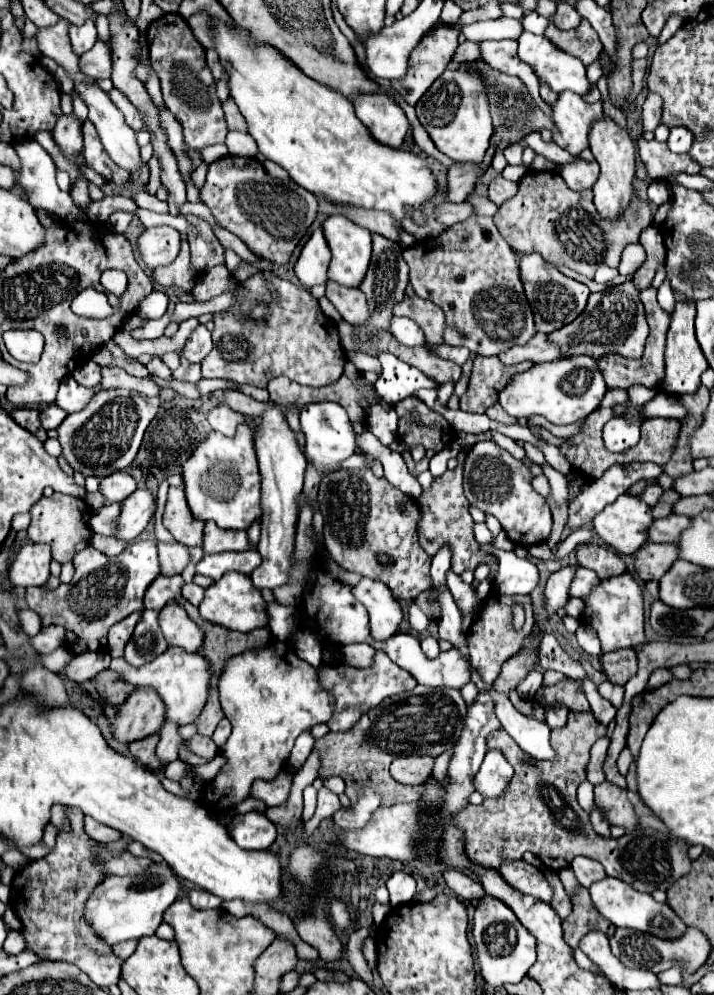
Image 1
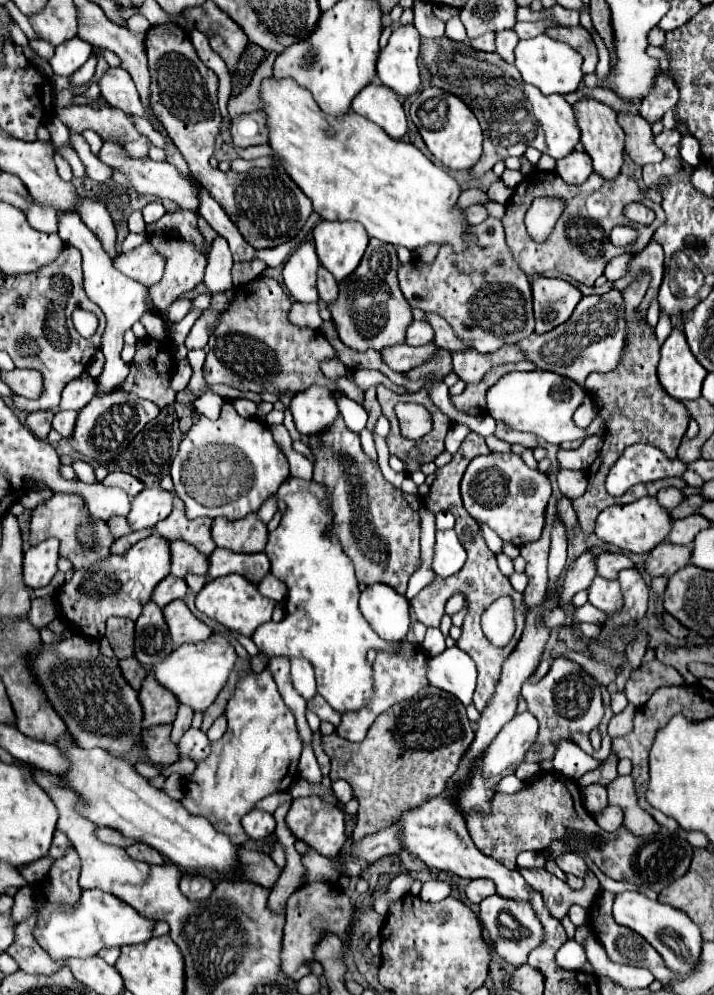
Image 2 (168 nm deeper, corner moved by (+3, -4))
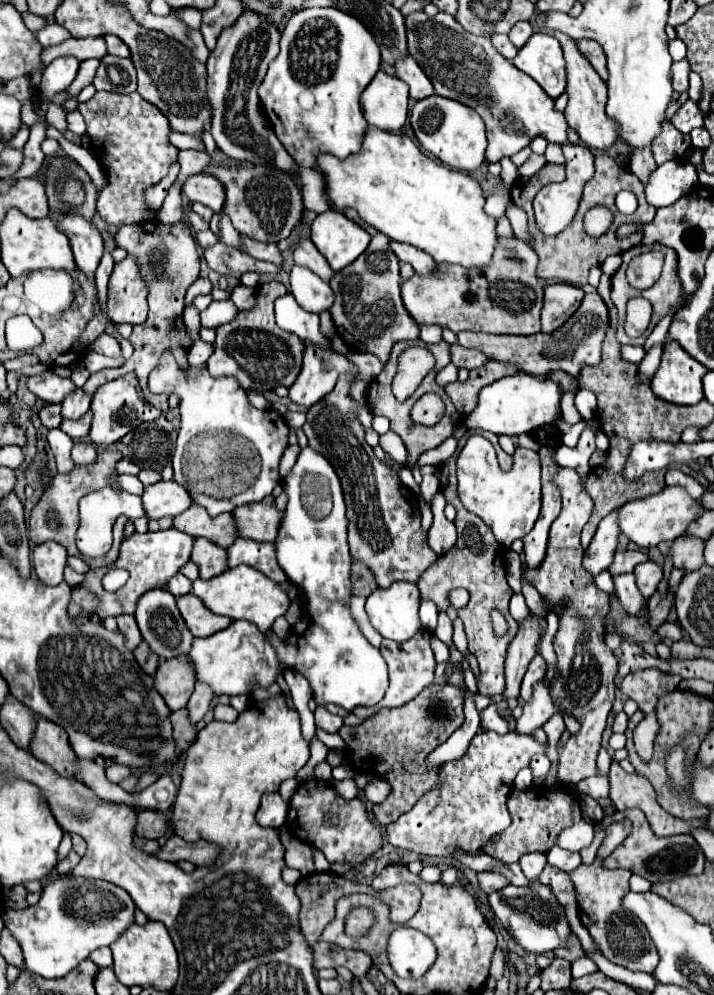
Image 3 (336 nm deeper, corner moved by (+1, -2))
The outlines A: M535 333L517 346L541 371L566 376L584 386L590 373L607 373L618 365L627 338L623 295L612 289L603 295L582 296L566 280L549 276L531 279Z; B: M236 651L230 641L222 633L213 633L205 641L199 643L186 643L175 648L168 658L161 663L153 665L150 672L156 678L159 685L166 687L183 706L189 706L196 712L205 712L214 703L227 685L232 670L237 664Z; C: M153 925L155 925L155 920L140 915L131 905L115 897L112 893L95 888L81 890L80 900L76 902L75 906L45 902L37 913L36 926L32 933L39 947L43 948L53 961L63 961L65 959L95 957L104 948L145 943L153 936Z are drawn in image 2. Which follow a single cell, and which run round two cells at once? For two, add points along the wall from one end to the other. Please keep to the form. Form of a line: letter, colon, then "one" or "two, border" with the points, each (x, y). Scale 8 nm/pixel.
A: two, border (582, 296), (566, 320), (547, 332), (535, 332)
B: one
C: one

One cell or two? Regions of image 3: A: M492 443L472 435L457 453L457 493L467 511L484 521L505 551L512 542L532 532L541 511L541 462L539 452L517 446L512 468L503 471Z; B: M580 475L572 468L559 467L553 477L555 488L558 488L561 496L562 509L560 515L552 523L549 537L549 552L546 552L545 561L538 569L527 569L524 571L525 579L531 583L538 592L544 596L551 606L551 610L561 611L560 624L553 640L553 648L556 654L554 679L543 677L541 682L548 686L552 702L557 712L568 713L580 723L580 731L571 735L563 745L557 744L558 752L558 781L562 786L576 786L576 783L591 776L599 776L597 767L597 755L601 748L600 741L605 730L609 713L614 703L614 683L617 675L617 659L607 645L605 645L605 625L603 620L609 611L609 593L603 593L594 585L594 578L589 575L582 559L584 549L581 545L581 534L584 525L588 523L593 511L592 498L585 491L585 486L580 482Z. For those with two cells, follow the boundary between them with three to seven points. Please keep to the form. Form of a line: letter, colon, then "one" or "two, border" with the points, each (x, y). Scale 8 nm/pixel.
A: one
B: one

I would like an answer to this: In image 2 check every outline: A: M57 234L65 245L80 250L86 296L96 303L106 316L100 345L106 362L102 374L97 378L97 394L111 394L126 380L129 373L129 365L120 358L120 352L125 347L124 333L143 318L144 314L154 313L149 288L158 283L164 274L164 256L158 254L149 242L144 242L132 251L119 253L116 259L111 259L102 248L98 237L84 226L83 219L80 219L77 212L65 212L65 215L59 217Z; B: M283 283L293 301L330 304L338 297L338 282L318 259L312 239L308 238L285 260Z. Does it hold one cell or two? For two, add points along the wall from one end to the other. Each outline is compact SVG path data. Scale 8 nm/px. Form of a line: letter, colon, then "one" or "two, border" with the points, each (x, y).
A: two, border (113, 260), (112, 264), (124, 275), (139, 281), (148, 288)
B: two, border (320, 265), (317, 267), (316, 272), (316, 289), (320, 302)

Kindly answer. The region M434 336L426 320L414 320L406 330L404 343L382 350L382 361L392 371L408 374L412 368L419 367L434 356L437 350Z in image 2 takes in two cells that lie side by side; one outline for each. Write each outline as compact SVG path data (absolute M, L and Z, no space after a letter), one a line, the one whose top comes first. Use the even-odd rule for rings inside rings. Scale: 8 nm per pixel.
M414 320L406 330L406 343L409 346L421 346L434 341L431 325L426 321Z
M406 342L388 346L381 352L382 361L392 371L408 374L412 368L428 362L436 353L437 345L432 342L421 346L409 346Z

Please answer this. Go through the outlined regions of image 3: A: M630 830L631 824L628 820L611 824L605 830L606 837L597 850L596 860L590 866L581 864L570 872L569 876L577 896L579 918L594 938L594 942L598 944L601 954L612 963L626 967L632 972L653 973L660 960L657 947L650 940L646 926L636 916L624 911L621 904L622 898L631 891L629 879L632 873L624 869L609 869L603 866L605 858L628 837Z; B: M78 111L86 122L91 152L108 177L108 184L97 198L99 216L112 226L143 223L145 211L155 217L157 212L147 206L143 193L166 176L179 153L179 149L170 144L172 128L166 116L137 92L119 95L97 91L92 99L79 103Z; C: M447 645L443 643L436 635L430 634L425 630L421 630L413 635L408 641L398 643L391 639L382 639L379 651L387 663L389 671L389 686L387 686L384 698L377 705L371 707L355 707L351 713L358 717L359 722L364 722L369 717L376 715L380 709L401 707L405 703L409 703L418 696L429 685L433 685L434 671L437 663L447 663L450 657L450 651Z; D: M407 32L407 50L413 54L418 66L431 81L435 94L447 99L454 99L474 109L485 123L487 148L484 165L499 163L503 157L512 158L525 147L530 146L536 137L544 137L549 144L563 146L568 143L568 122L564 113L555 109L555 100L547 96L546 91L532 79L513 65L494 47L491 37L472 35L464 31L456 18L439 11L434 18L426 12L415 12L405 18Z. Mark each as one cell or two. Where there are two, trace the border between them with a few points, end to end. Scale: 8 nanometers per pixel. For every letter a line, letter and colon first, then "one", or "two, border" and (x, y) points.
A: one
B: one
C: two, border (433, 635), (429, 639), (429, 646), (436, 663)
D: one

